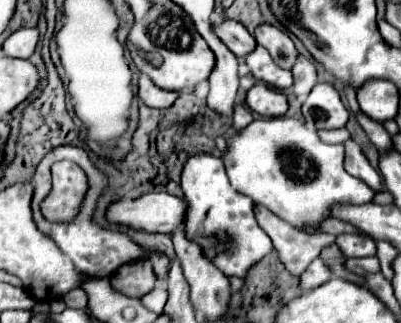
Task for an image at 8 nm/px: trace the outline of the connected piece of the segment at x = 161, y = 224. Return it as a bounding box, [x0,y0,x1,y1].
[107,193,185,233]

